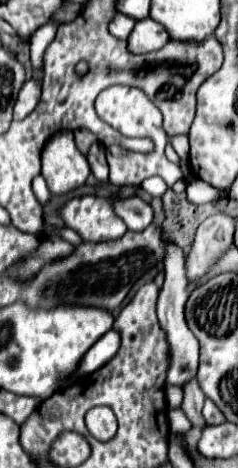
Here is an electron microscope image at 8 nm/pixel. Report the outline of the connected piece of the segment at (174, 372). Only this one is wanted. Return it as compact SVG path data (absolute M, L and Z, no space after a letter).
M176 244L168 246L166 260L164 260L164 272L166 272L166 280L164 280L164 288L160 292L156 310L158 310L160 328L164 328L166 340L168 340L168 346L170 346L170 366L168 366L168 372L166 372L166 386L184 388L184 384L188 384L188 380L192 380L192 376L196 376L198 340L188 330L186 320L184 320L184 304L188 300L188 290L186 290L188 280L186 280L186 268L184 268L184 252Z

